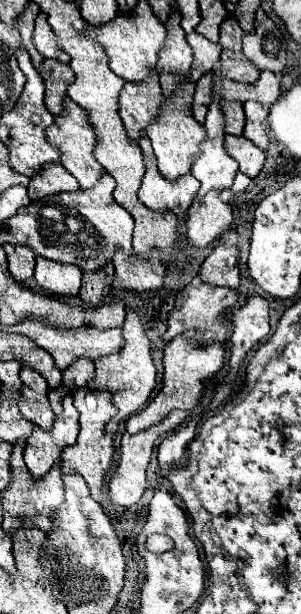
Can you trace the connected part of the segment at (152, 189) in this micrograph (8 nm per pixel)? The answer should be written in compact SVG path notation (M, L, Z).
M146 135L140 139L140 147L144 153L146 175L142 177L138 199L152 211L172 211L174 215L184 219L196 191L200 189L200 181L190 173L180 177L178 181L166 181L156 167L156 157Z

